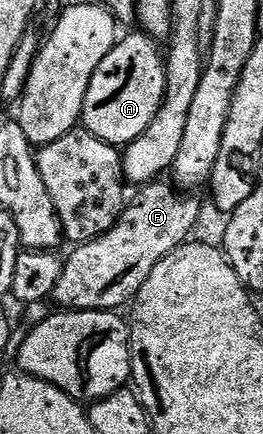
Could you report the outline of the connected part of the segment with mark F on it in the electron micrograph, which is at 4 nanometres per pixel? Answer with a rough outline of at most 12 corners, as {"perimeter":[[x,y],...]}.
{"perimeter":[[141,188],[65,256],[63,311],[118,311],[187,242],[203,200]]}

